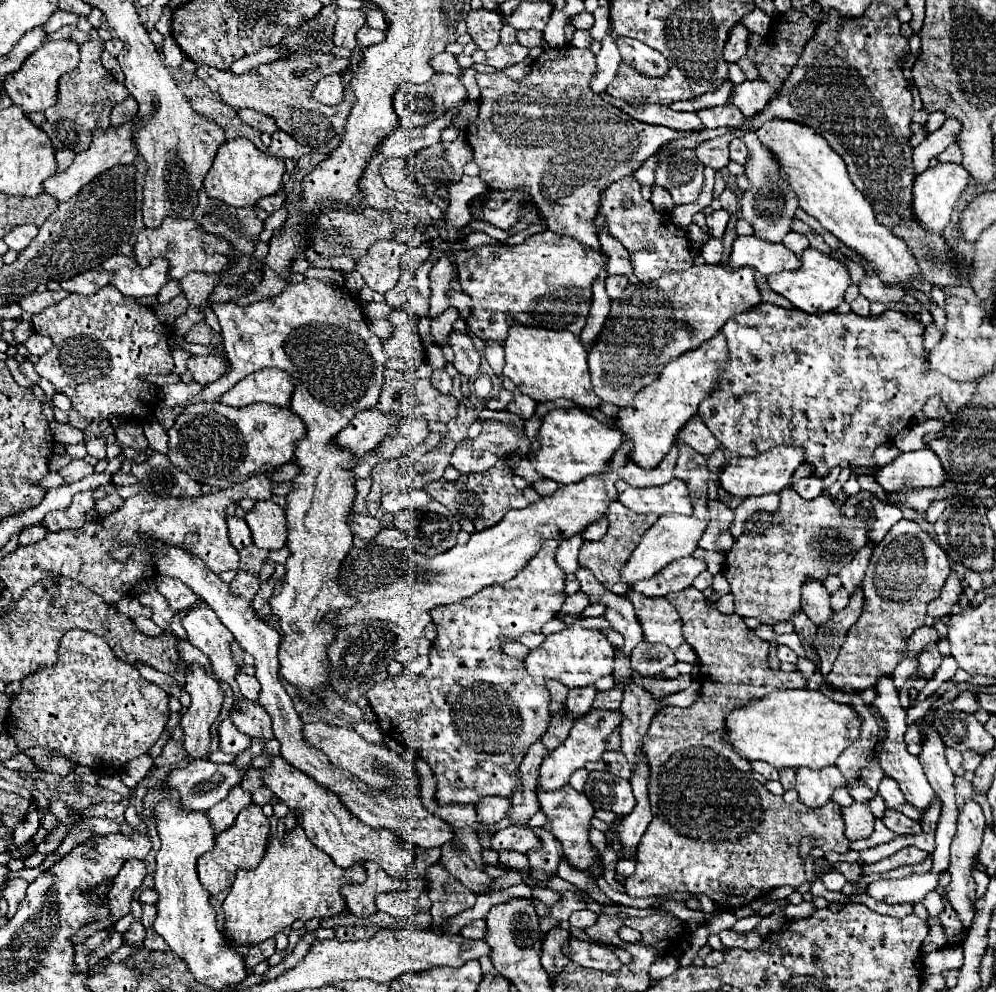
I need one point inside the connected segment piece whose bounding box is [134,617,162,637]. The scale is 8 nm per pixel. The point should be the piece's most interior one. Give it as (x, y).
(148, 625)

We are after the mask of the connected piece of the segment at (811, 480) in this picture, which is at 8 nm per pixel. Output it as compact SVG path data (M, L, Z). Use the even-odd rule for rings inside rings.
M804 477L800 479L796 485L794 485L794 491L806 499L806 501L812 501L816 499L820 493L822 493L822 479L818 477Z

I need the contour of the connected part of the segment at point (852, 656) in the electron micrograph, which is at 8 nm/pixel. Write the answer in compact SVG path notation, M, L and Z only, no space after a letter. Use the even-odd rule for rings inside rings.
M898 521L870 557L864 579L862 615L848 631L826 683L844 693L862 693L874 687L880 677L892 675L908 651L906 641L916 629L924 627L926 607L940 595L948 575L950 563L942 547L914 521Z

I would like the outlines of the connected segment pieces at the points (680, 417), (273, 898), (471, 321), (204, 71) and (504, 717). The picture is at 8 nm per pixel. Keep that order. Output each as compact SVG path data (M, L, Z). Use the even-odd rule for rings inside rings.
M714 335L714 339L708 339L698 349L688 351L668 363L654 383L650 387L638 391L630 407L624 407L614 417L612 427L622 431L626 439L632 441L632 449L628 459L636 463L642 469L654 469L660 465L662 457L670 451L674 445L674 439L678 431L696 415L698 405L702 399L714 391L720 375L722 375L722 363L726 361L726 339L724 335Z
M300 825L292 833L284 833L282 843L272 839L266 855L256 869L240 869L236 881L224 899L224 935L232 947L250 947L266 939L272 939L294 921L310 921L314 917L328 919L346 909L342 903L340 887L346 883L362 883L366 869L354 865L350 871L342 871L332 859L312 847L310 839Z
M552 231L530 235L520 245L484 245L466 251L458 251L456 255L456 269L458 269L458 283L462 291L472 299L470 317L466 319L468 331L480 337L482 341L506 341L508 331L514 323L530 325L530 327L544 327L554 331L570 331L576 337L580 335L586 315L590 309L590 283L594 275L602 271L606 265L606 255L582 247L576 239L556 235Z
M300 53L292 55L290 59L280 59L274 63L260 65L258 69L244 73L244 75L234 75L232 71L218 71L208 65L198 65L196 75L206 81L206 85L220 93L222 101L230 107L250 107L256 109L264 115L274 117L278 127L294 137L298 143L308 145L312 151L318 153L332 153L342 137L344 137L344 127L348 121L348 111L354 103L342 103L338 107L326 107L312 97L312 89L322 79L324 75L330 73L342 73L344 69L350 67L350 59L334 57L332 53Z
M546 541L518 579L510 579L498 587L484 587L478 595L458 603L434 607L430 617L438 627L438 637L428 653L430 667L416 677L388 677L366 693L370 709L376 713L384 735L416 749L420 757L428 761L438 781L436 801L440 805L476 805L478 799L486 795L512 795L518 785L518 767L526 751L546 731L550 721L550 693L546 689L546 679L526 675L520 661L504 655L500 651L500 637L514 641L528 631L540 633L542 625L560 611L562 603L566 601L566 573L556 565L556 549L558 541Z

